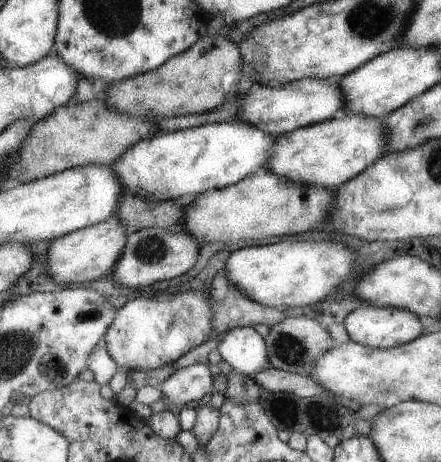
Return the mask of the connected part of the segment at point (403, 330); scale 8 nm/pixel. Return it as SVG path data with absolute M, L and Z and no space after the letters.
M362 304L360 308L349 312L342 323L349 340L378 349L408 343L420 336L421 332L421 322L415 313L411 314L407 309L381 307L379 305Z

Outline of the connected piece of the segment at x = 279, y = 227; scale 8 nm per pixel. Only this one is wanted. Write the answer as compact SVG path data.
M257 170L253 174L245 175L243 179L228 187L211 189L196 195L190 203L183 206L185 216L180 220L182 224L178 228L195 237L197 242L202 245L218 240L224 243L229 240L233 242L235 238L237 240L259 240L259 238L271 238L271 236L289 236L289 234L321 226L331 214L332 208L335 207L335 200L336 190L333 188L303 185L265 170Z

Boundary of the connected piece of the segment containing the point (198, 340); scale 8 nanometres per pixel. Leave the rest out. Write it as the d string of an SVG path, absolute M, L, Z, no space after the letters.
M199 290L181 292L175 295L165 294L165 296L157 294L157 296L145 296L145 298L137 296L131 302L126 302L118 308L116 319L109 327L108 334L104 336L103 341L106 342L107 350L123 371L156 369L173 363L181 355L205 342L207 333L211 328L211 315L208 290L204 293Z

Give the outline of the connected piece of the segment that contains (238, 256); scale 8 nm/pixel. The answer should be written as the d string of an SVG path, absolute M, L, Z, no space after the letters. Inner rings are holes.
M279 241L268 245L248 246L232 251L223 263L229 285L233 285L245 298L266 307L286 308L305 306L324 298L351 272L351 260L357 256L345 246L335 242Z

